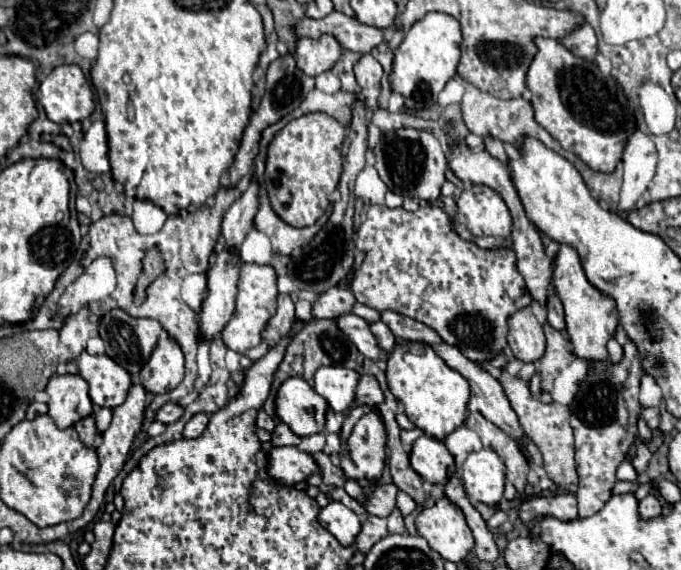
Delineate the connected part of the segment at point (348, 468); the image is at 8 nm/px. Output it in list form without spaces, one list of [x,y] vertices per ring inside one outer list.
[[[355,406],[345,420],[345,428],[349,428],[349,434],[347,434],[349,456],[341,460],[341,468],[345,470],[345,476],[357,482],[379,480],[383,466],[385,466],[385,442],[387,442],[385,426],[383,426],[379,412],[369,406]]]

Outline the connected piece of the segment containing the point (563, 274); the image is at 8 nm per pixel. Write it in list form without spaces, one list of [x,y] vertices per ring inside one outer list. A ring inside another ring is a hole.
[[[561,244],[559,252],[555,256],[555,274],[553,274],[553,286],[557,296],[563,302],[565,308],[565,320],[567,320],[567,332],[571,336],[571,346],[573,352],[585,360],[607,360],[607,340],[615,334],[617,322],[619,322],[619,314],[615,308],[615,300],[607,294],[603,294],[599,288],[595,288],[587,276],[585,270],[579,262],[577,252],[567,246]]]

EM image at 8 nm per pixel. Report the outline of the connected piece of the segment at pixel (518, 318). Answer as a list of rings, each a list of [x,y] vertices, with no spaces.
[[[525,306],[511,314],[507,326],[507,342],[513,350],[513,356],[521,362],[537,362],[545,352],[545,334],[531,308]]]

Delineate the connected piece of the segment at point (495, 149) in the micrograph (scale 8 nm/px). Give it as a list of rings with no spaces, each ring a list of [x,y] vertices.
[[[487,136],[487,138],[485,138],[485,150],[487,150],[491,156],[499,158],[501,162],[507,162],[507,152],[505,152],[505,148],[503,148],[503,142],[499,142],[497,138]]]

